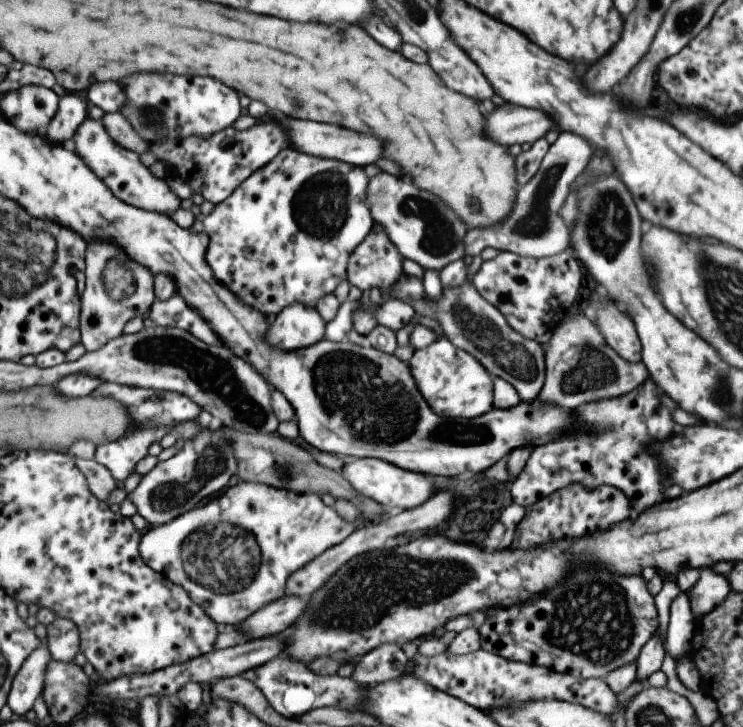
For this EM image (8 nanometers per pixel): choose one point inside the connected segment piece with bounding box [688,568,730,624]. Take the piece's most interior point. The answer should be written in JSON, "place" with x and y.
{"place":[710,589]}

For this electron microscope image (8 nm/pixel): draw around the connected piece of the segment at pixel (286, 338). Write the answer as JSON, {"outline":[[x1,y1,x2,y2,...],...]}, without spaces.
{"outline":[[291,302,276,314,265,334,269,346,273,344,281,350,297,350,323,339,325,322,315,307]]}

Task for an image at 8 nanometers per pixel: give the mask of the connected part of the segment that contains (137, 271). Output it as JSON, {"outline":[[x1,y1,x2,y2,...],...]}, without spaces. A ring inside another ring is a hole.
{"outline":[[87,242,83,271,84,290,78,296,80,343,87,352,95,352,123,333,127,320,145,316,156,299,153,276,145,266,127,258,127,254,111,242]]}

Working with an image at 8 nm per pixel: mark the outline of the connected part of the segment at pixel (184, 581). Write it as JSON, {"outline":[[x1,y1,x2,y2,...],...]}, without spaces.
{"outline":[[239,481,208,500,205,506,192,508,165,524,146,527,139,540,138,553,151,570,183,586,187,596,217,624,235,627,259,608,281,598,290,574,355,530,315,493,299,494,259,482]]}

